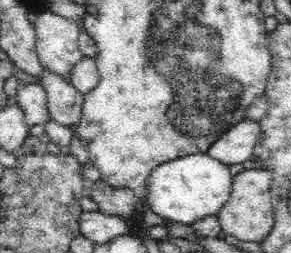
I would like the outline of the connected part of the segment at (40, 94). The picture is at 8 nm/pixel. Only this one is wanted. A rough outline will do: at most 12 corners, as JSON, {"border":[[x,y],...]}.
{"border":[[40,84],[19,85],[16,101],[28,126],[51,119]]}

